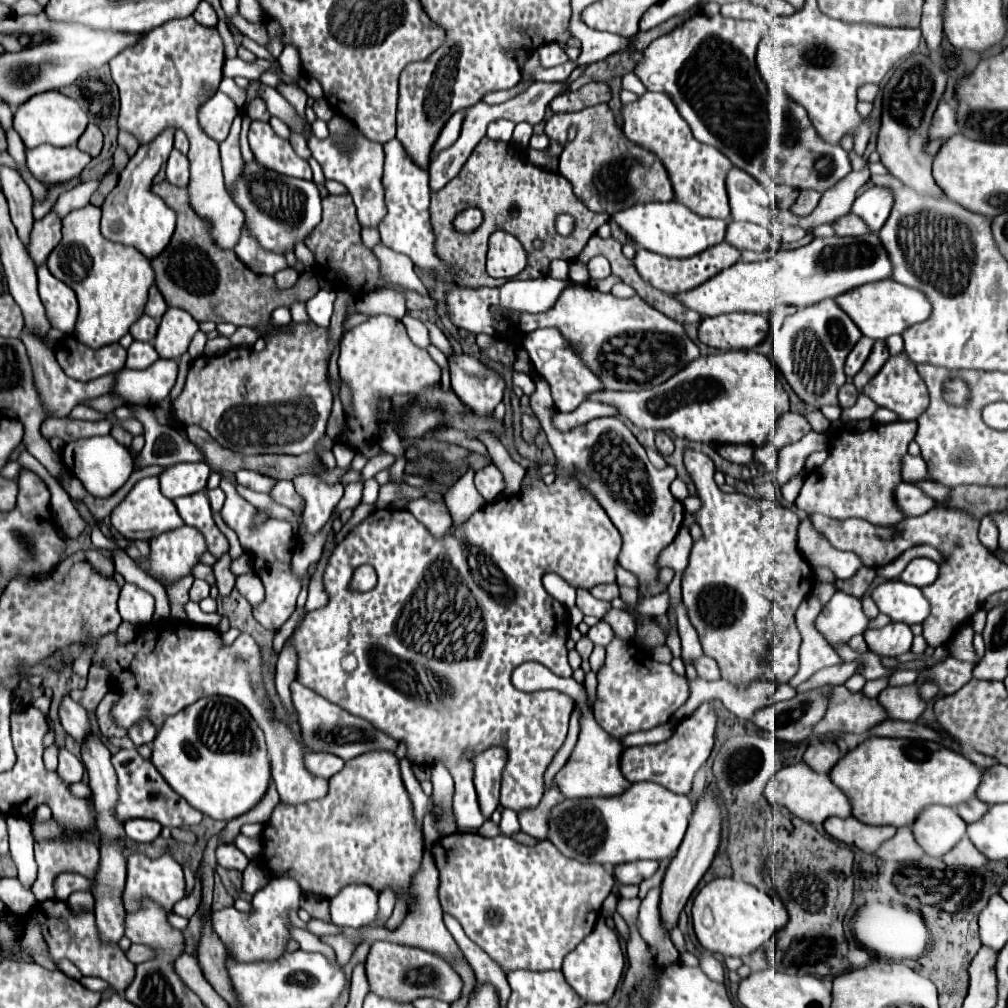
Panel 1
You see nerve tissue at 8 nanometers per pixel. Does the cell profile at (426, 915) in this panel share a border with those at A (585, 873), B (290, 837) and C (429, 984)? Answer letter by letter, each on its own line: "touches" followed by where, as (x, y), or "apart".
A: touches (438, 883)
B: touches (414, 877)
C: touches (428, 951)

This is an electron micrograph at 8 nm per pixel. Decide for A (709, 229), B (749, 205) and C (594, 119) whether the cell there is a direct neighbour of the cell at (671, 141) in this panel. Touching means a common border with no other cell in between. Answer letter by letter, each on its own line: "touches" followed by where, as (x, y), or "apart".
A: touches (697, 213)
B: touches (726, 188)
C: touches (655, 154)

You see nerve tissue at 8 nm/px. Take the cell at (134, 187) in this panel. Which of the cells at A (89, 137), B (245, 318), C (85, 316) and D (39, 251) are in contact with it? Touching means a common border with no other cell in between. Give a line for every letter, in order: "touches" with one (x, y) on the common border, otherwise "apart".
A: apart
B: touches (171, 210)
C: touches (118, 242)
D: apart

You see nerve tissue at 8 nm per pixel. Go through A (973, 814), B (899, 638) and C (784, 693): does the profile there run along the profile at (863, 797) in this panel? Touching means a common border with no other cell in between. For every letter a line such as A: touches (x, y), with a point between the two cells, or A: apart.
A: touches (965, 801)
B: apart
C: apart

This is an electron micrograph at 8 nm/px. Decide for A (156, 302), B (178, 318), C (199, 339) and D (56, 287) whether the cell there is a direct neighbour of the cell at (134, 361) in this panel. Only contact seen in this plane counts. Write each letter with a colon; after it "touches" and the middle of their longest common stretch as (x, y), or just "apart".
A: apart
B: touches (156, 350)
C: apart
D: apart

